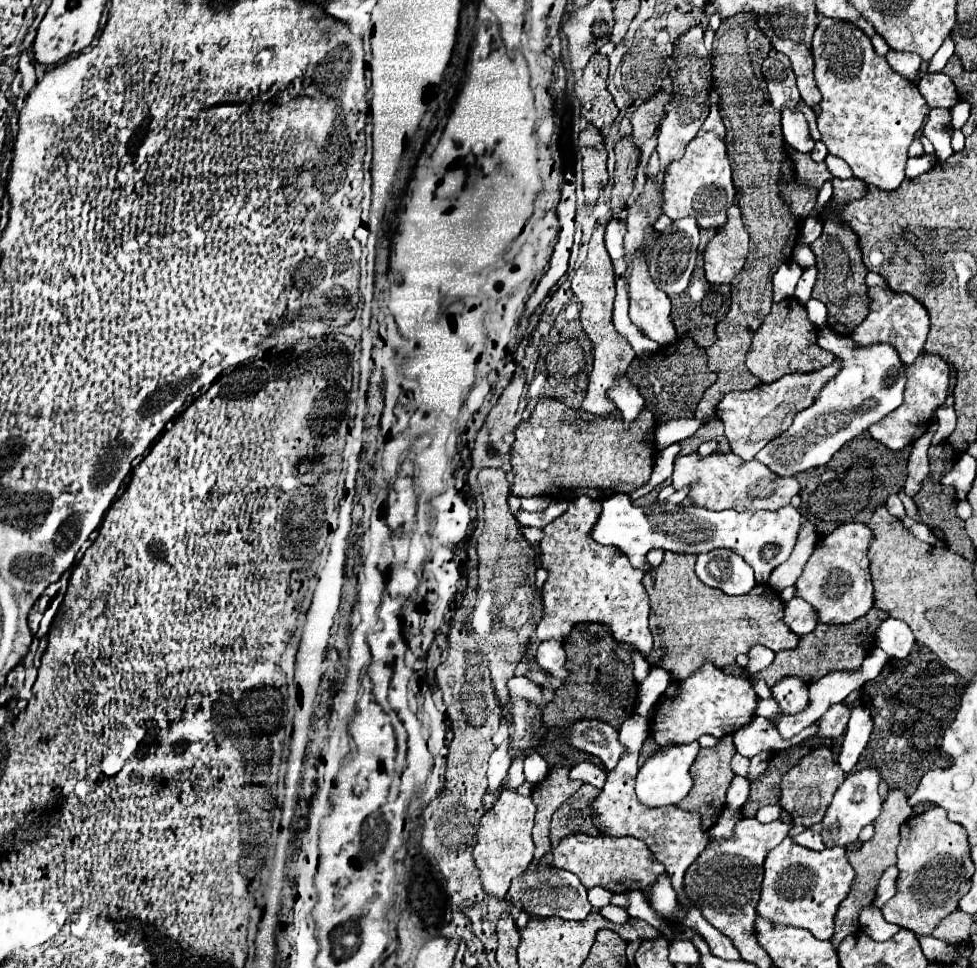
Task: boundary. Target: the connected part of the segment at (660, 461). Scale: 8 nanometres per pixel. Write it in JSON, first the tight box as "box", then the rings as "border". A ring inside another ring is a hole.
{"box":[629,443,681,501],"border":[[[673,443],[673,445],[669,445],[667,449],[659,451],[649,481],[647,481],[643,487],[639,487],[639,489],[635,489],[635,491],[629,493],[631,501],[635,501],[635,499],[647,495],[647,493],[653,491],[657,485],[665,483],[665,481],[671,477],[671,473],[673,473],[673,463],[675,463],[675,459],[677,459],[679,453],[681,453],[681,445],[679,445],[679,443]]]}

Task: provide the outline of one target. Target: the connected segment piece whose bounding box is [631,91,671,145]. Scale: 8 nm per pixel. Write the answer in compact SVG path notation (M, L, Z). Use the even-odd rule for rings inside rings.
M659 91L651 101L643 103L631 117L633 123L633 141L643 145L659 127L659 121L665 115L665 105L669 103L671 95L667 91Z

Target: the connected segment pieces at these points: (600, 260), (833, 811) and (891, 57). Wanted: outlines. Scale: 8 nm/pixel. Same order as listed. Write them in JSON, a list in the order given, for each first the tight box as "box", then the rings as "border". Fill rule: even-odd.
[{"box":[571,223,635,415],"border":[[[601,223],[595,227],[593,237],[589,241],[589,255],[587,255],[585,263],[571,277],[571,289],[581,303],[583,329],[595,347],[595,361],[593,361],[593,371],[589,375],[589,389],[587,389],[587,395],[581,405],[583,411],[589,411],[593,415],[609,415],[615,411],[615,405],[607,399],[607,389],[613,385],[617,375],[627,371],[629,363],[635,357],[635,351],[631,349],[629,341],[617,333],[617,329],[613,327],[613,321],[611,321],[615,283],[613,283],[613,265],[611,265],[611,259],[605,249],[605,241],[603,241],[605,227],[607,227],[607,223]]]},{"box":[821,769,881,847],"border":[[[863,769],[863,771],[857,771],[857,773],[849,773],[843,781],[843,785],[837,789],[835,797],[833,797],[833,803],[829,805],[823,821],[821,821],[821,837],[823,837],[823,843],[825,847],[845,847],[853,841],[857,841],[859,831],[867,825],[867,823],[873,823],[879,813],[881,813],[881,795],[877,793],[877,785],[879,785],[879,779],[881,775],[875,771],[875,769]]]},{"box":[885,49,923,83],"border":[[[891,49],[891,51],[885,55],[885,59],[887,59],[887,63],[889,63],[895,71],[899,71],[903,77],[909,77],[909,81],[913,81],[913,83],[919,81],[919,79],[917,79],[917,73],[919,73],[919,67],[921,67],[923,59],[917,57],[915,53],[899,53],[899,51],[893,51],[893,49]]]}]

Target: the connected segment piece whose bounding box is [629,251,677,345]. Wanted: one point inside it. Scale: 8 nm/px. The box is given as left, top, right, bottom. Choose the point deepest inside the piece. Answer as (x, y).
(649, 308)

